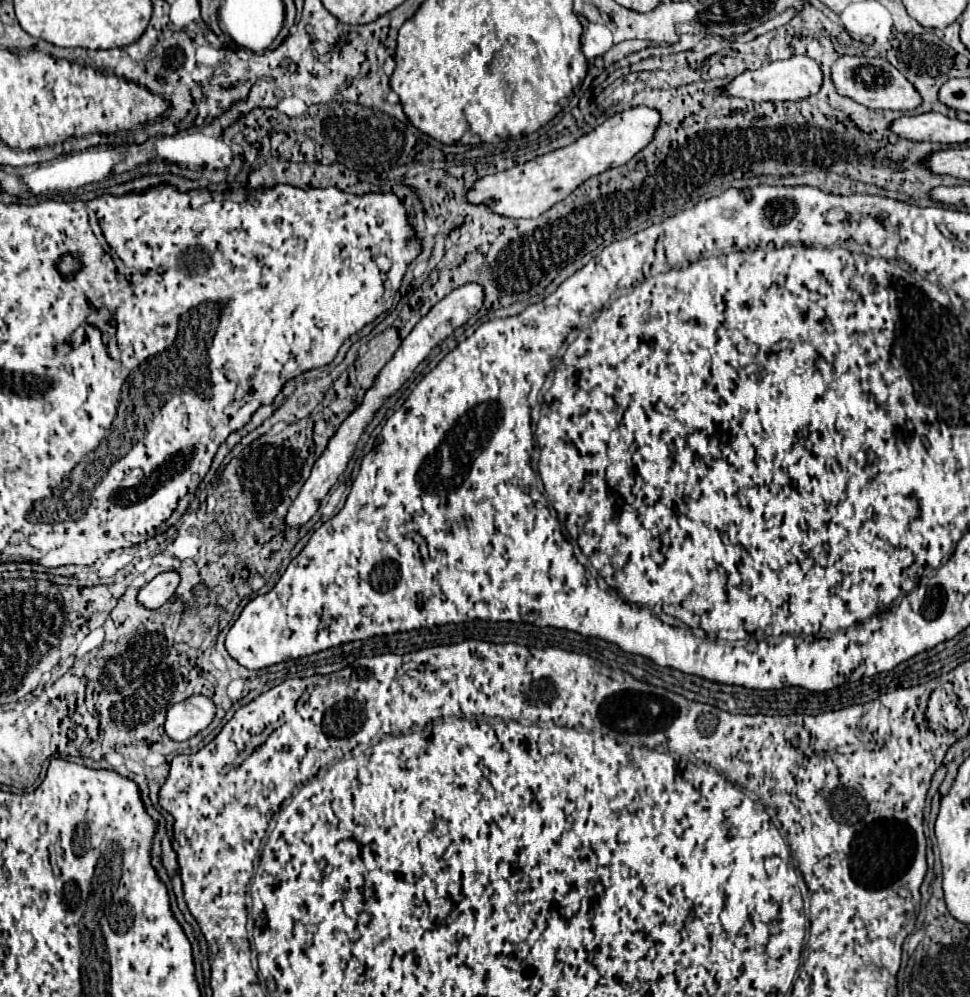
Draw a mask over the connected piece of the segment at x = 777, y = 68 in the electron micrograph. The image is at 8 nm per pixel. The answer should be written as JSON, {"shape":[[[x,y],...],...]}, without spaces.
{"shape":[[[792,56],[788,60],[778,60],[764,64],[758,70],[746,70],[744,74],[736,76],[730,86],[726,88],[726,94],[748,98],[754,102],[768,102],[768,100],[804,100],[812,94],[816,94],[822,86],[822,70],[816,60],[808,56]]]}

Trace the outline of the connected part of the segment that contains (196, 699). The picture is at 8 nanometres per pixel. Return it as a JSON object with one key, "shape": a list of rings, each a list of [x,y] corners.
{"shape":[[[190,696],[174,704],[166,714],[166,734],[174,742],[184,742],[202,732],[214,718],[214,704],[206,696]]]}

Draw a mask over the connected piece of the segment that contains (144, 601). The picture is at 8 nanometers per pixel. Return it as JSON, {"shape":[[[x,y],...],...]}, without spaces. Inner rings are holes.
{"shape":[[[174,570],[158,574],[154,580],[150,580],[138,592],[138,604],[142,604],[148,610],[156,610],[156,608],[164,606],[172,598],[178,582],[180,582],[180,578],[178,578],[178,574]]]}

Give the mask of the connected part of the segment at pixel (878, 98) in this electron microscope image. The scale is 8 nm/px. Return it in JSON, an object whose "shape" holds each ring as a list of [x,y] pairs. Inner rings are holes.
{"shape":[[[842,56],[832,66],[832,80],[844,96],[874,108],[874,110],[914,110],[922,104],[920,92],[896,70],[886,58],[864,58],[864,56]]]}

